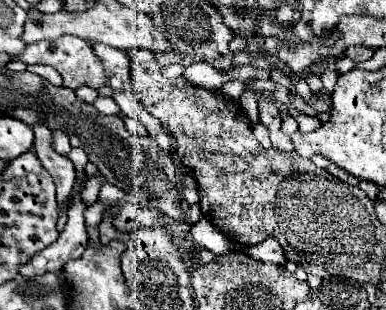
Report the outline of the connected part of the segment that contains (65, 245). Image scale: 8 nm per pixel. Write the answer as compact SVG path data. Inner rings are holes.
M76 193L74 203L68 211L68 223L64 231L60 233L58 241L34 253L34 257L30 257L28 263L20 265L20 273L24 277L36 277L48 271L60 273L70 259L76 259L80 257L80 253L84 253L88 243L88 233L84 225L84 209L86 205L80 201L80 193Z

